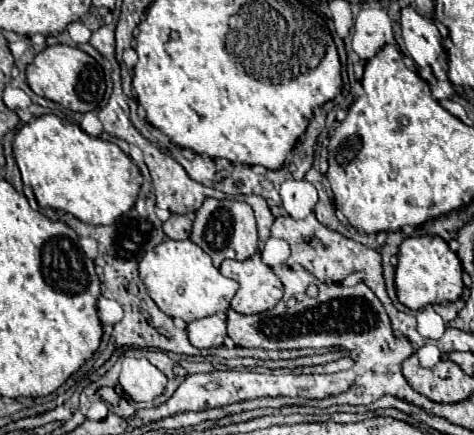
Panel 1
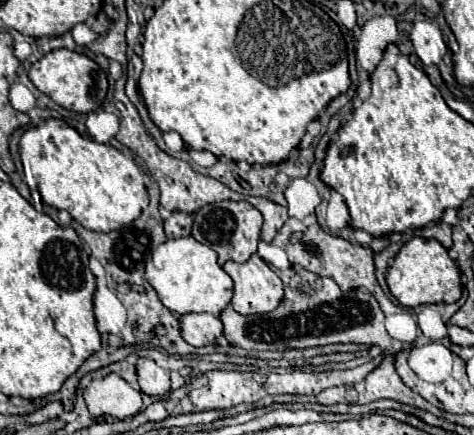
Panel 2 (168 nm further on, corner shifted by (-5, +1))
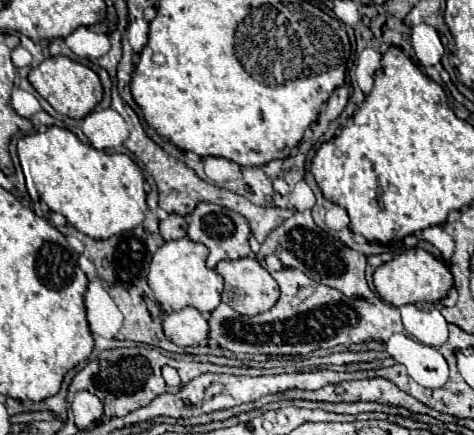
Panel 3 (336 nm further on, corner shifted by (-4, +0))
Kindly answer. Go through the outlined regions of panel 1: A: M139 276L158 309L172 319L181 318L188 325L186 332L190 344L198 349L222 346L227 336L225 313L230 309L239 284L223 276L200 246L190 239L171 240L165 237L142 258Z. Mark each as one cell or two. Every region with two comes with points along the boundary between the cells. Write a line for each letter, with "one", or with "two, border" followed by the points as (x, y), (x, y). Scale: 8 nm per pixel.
A: two, border (224, 315), (221, 313), (205, 315), (187, 324)

